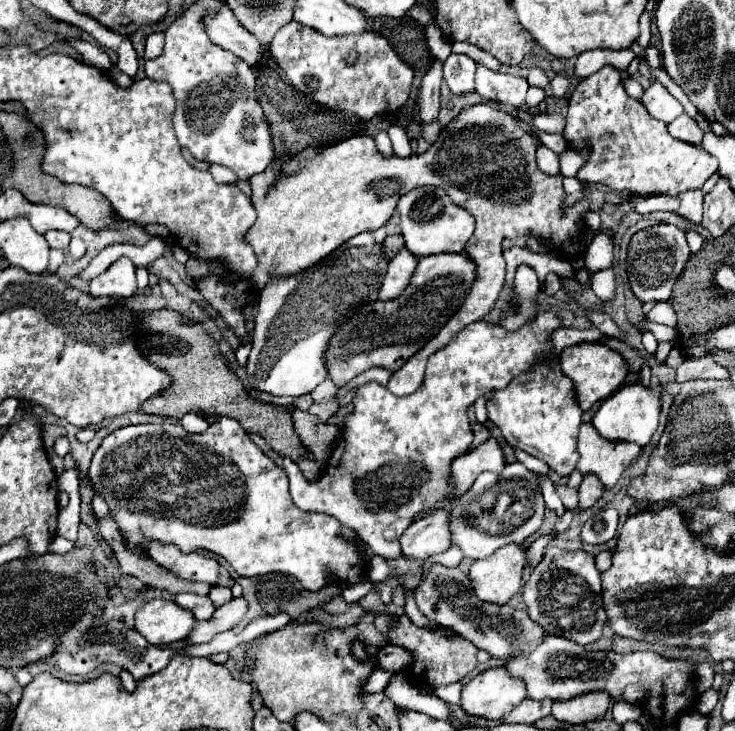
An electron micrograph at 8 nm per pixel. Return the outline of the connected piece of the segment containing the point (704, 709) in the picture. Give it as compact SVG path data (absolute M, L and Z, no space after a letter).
M707 689L701 697L699 697L699 705L697 705L697 711L699 713L703 713L703 715L707 715L707 713L711 713L713 709L715 709L715 705L719 703L719 691L717 689Z

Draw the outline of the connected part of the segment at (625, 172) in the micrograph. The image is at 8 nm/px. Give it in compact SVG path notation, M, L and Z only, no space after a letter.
M611 65L577 83L569 97L563 137L575 149L585 145L591 149L591 157L579 169L577 177L585 183L603 183L613 191L673 196L701 189L717 171L717 161L703 147L671 137L663 121L655 121L641 101L629 97L623 89L619 69Z

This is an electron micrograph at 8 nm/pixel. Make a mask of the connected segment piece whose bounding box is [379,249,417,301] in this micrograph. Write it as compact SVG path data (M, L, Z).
M401 249L389 263L389 271L383 277L383 285L379 289L381 301L391 301L403 293L403 289L409 285L409 277L413 275L417 267L417 257L409 253L407 249Z

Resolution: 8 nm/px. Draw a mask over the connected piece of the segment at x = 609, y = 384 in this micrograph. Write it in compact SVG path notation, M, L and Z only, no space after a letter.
M597 341L595 343L577 343L573 347L567 347L561 353L561 369L569 379L573 379L575 391L577 391L577 403L581 409L589 409L597 401L607 399L611 393L615 393L621 387L621 383L627 375L625 359L617 351L605 347Z

